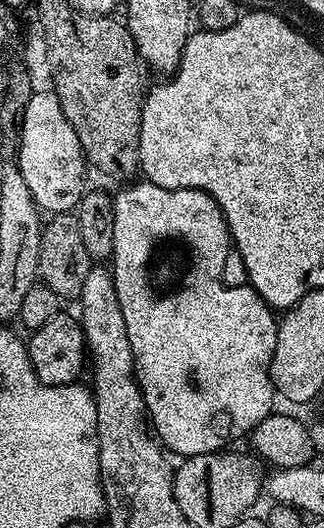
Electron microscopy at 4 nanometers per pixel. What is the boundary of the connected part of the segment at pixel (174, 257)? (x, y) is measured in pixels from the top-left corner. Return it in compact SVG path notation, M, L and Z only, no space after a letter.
M147 180L139 181L128 184L133 186L128 186L125 190L115 191L112 199L114 248L110 259L112 279L118 292L118 304L122 308L122 320L126 320L126 336L130 336L132 355L136 361L136 381L144 393L144 404L148 407L151 429L165 451L173 455L180 454L181 459L193 458L196 454L220 452L227 447L224 446L227 442L235 440L236 434L251 435L253 428L274 413L272 401L277 401L278 395L272 385L272 357L276 347L278 318L272 307L266 305L262 296L258 296L258 292L251 286L227 286L223 282L224 269L228 266L228 250L230 254L230 235L224 213L209 194L201 190L171 190Z

